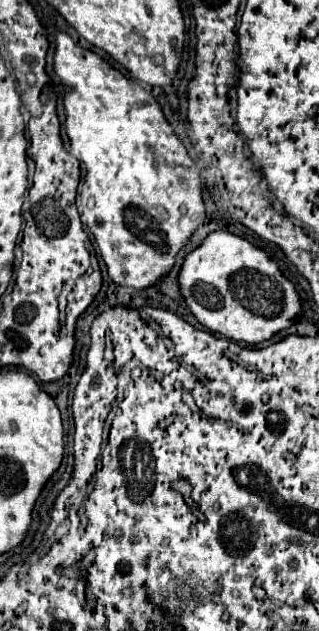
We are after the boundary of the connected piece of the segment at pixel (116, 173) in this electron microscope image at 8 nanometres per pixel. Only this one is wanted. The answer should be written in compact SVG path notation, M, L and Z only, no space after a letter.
M56 34L54 72L66 88L66 134L70 138L70 152L84 164L86 176L78 188L80 216L90 228L106 262L108 276L118 286L146 290L166 278L182 246L188 244L196 228L206 220L200 172L188 156L184 144L178 140L158 102L130 82L124 74L114 70L96 52L82 48L68 34Z

